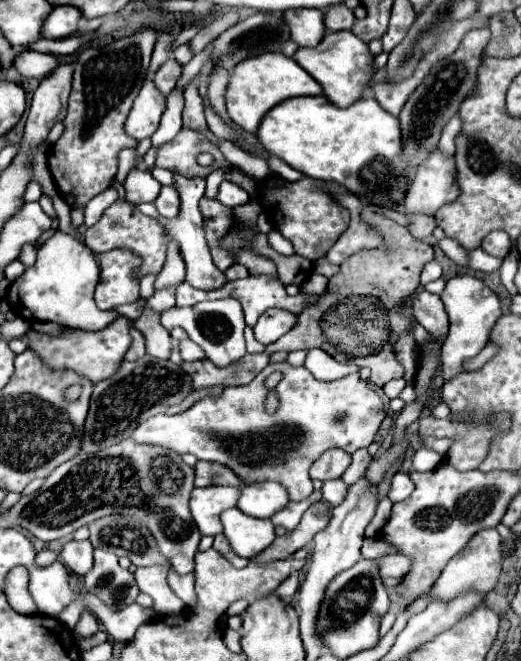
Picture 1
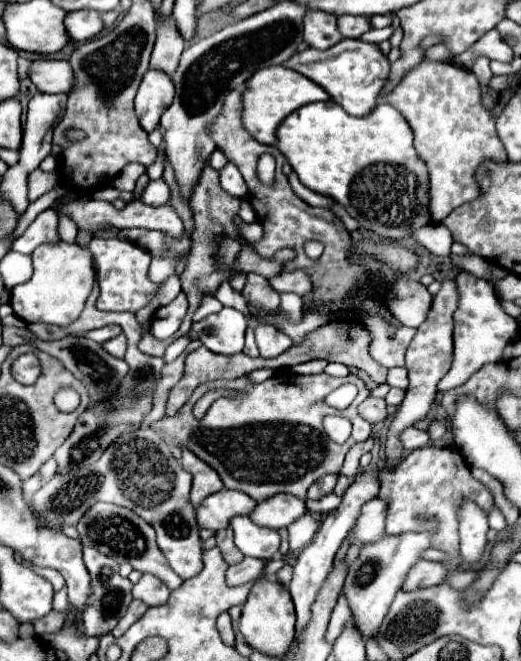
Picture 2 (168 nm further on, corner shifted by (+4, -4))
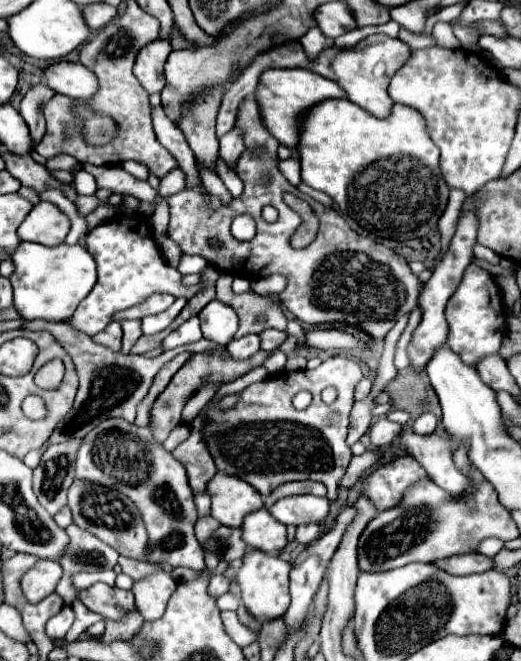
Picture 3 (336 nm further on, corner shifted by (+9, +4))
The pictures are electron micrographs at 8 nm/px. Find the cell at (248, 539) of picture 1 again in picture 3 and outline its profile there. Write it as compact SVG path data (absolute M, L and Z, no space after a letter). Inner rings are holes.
M267 509L249 513L241 529L243 541L249 547L261 549L265 553L277 553L287 545L287 527L275 521L275 517L271 517Z

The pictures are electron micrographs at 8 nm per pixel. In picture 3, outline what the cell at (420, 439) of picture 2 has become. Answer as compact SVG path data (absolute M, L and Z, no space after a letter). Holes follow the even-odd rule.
M381 417L369 429L369 437L371 437L371 443L375 447L381 447L381 445L387 445L387 443L393 443L393 439L399 435L399 431L401 431L399 423L393 423L387 417Z

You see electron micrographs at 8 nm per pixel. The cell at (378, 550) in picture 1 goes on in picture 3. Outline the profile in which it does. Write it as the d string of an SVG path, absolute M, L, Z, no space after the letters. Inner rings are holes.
M485 539L485 541L479 545L479 551L485 553L485 555L489 555L489 557L497 555L501 549L503 549L503 543L501 543L499 539Z

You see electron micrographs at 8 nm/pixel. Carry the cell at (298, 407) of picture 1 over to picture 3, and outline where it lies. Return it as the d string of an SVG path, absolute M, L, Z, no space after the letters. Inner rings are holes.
M335 355L313 371L283 371L249 385L229 411L219 411L217 405L213 405L201 433L217 469L245 479L261 495L269 495L277 485L287 481L319 481L327 487L329 501L335 501L339 497L339 481L353 457L345 437L353 391L361 379L361 367L355 359ZM325 387L337 389L337 399L331 405L321 401L321 391ZM299 391L309 391L313 395L313 403L305 411L297 411L291 405L291 399Z

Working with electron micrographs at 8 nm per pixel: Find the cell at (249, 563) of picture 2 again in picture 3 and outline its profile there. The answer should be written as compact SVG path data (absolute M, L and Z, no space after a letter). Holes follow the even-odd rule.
M213 575L211 581L209 581L209 591L211 591L211 597L221 597L223 593L229 591L229 579L225 575Z

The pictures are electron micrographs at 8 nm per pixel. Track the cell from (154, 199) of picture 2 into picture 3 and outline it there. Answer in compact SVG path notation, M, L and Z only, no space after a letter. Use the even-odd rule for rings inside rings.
M173 169L171 173L167 173L167 177L161 179L159 195L169 197L169 195L175 195L175 193L179 193L183 189L185 189L185 173L181 169Z

